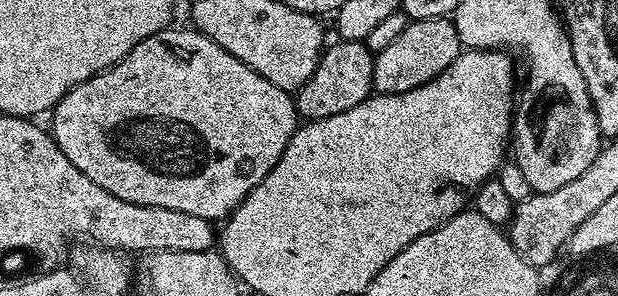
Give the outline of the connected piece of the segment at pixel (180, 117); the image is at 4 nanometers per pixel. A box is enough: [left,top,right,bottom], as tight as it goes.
[50,26,298,222]

